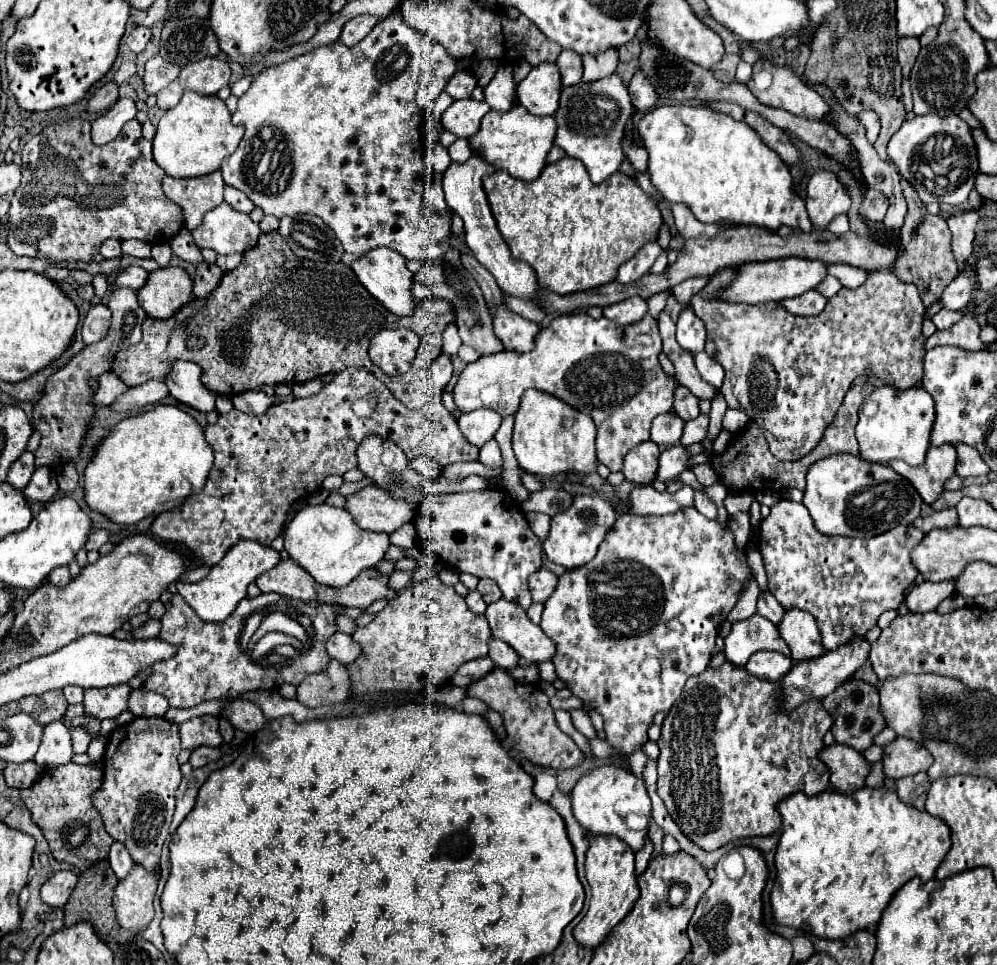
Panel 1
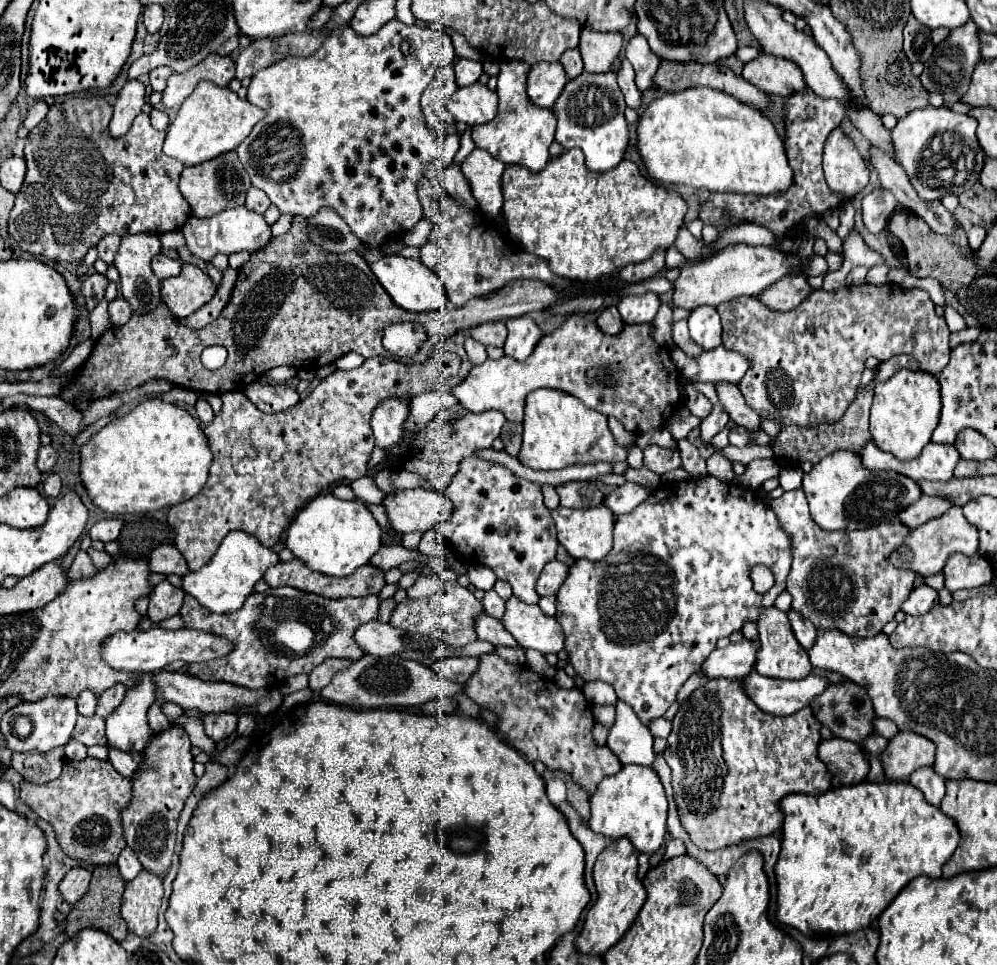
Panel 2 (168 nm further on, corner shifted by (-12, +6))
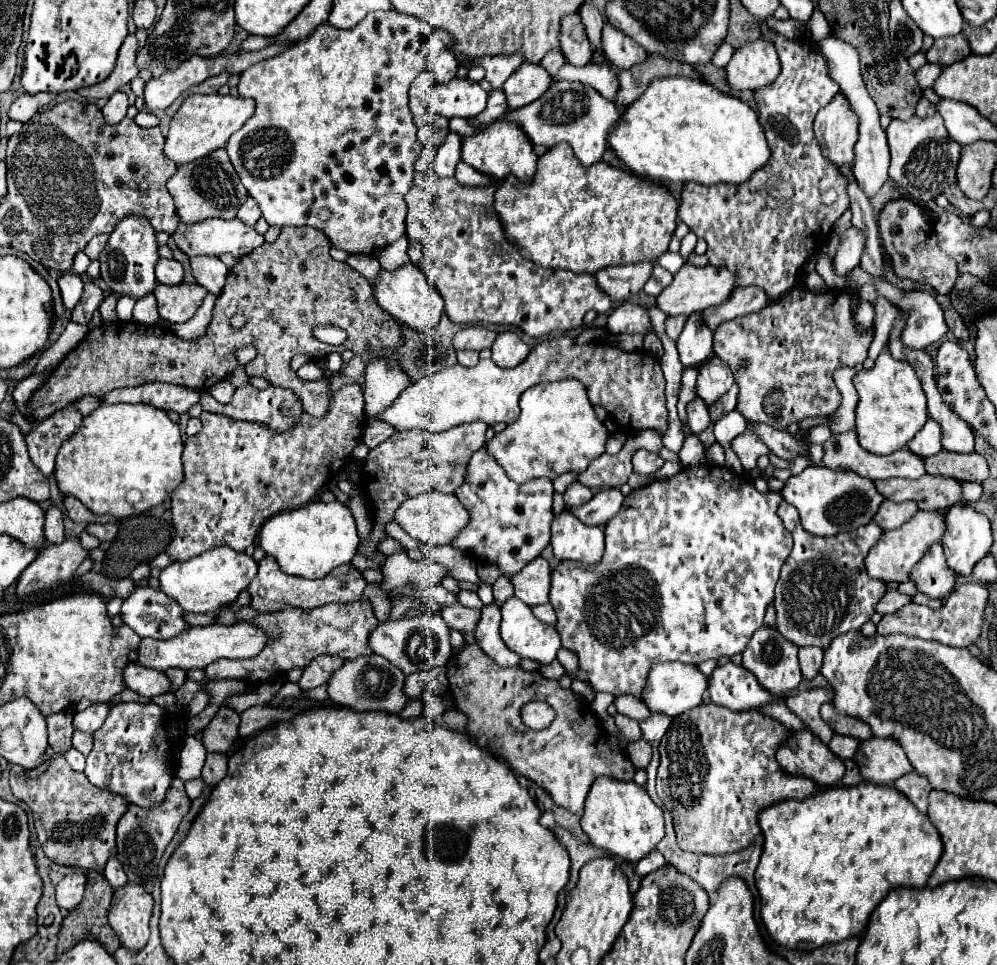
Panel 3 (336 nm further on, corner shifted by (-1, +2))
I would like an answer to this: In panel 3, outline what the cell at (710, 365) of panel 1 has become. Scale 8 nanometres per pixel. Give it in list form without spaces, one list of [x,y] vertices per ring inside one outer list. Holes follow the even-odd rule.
[[[717,355],[707,359],[697,375],[697,395],[705,399],[707,405],[711,405],[715,399],[719,399],[725,391],[731,389],[733,385],[733,375]]]

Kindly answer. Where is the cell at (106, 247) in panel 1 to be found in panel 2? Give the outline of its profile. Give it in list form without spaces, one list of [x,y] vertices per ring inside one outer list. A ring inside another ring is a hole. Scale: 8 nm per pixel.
[[[104,235],[104,237],[100,239],[100,243],[96,245],[98,257],[100,257],[102,261],[106,261],[108,265],[112,265],[114,255],[116,255],[116,251],[118,251],[118,245],[120,245],[120,237],[118,237],[118,235]]]

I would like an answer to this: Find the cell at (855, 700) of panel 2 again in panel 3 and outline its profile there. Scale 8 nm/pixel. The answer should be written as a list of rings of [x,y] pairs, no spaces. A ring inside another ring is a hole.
[[[815,687],[801,693],[791,693],[787,697],[787,707],[823,741],[829,743],[835,735],[833,729],[825,725],[825,721],[819,717],[819,707],[827,701],[833,701],[835,691],[831,687]]]

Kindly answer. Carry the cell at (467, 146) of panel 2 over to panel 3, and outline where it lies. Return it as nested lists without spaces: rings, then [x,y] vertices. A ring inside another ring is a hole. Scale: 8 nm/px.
[[[493,89],[489,93],[487,107],[480,115],[469,118],[469,123],[473,127],[483,124],[490,124],[500,118],[508,109],[505,94],[501,89]]]

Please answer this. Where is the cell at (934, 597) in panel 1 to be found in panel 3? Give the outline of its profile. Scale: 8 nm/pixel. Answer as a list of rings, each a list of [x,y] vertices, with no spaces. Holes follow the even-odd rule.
[[[889,589],[889,591],[887,591],[887,595],[883,595],[883,599],[881,599],[881,603],[879,603],[877,611],[879,611],[879,613],[883,613],[883,615],[887,615],[887,613],[895,613],[897,609],[901,609],[901,607],[909,605],[911,601],[913,601],[913,599],[911,599],[909,595],[899,593],[897,589]]]

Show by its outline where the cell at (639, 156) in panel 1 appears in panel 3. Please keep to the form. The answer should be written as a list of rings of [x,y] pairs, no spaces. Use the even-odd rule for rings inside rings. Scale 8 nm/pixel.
[[[583,3],[581,9],[579,9],[579,15],[581,15],[581,21],[585,25],[585,31],[587,31],[587,39],[593,47],[593,51],[599,55],[599,57],[605,57],[605,51],[603,51],[603,39],[601,39],[601,29],[603,29],[603,17],[601,13],[597,11],[595,5],[591,3]]]

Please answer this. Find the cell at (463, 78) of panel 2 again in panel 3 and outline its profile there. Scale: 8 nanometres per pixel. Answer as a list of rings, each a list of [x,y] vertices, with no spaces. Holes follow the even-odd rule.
[[[443,51],[435,61],[429,61],[429,67],[431,67],[437,83],[449,83],[451,79],[457,77],[459,61],[455,59],[455,55],[451,51]]]

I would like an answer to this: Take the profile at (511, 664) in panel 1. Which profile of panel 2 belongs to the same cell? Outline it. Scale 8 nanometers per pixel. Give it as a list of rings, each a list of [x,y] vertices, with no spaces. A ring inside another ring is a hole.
[[[478,615],[474,623],[476,635],[480,641],[490,641],[492,645],[506,645],[506,647],[518,647],[518,641],[506,631],[502,621],[490,617],[490,615]]]

